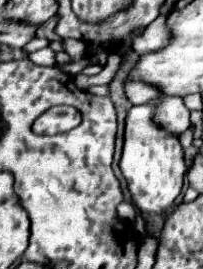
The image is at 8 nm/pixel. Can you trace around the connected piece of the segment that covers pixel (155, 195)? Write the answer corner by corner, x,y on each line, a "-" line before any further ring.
153,101
131,107
127,115
125,145
123,145
119,167
121,167
123,177
127,179
129,193
135,207
149,215
161,215
173,205
175,197
181,193
183,177
187,169
183,163
183,149
179,145
179,139
163,131
161,127
155,127
155,123
151,123
153,111
155,111

